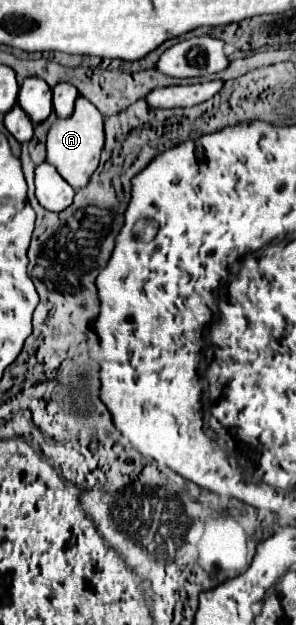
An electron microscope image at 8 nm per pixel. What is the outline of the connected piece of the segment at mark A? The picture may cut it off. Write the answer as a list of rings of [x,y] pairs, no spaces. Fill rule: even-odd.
[[[78,96],[74,114],[58,120],[48,130],[46,162],[54,164],[56,170],[64,176],[64,180],[72,188],[84,188],[100,164],[102,148],[104,148],[104,116],[100,114],[100,110],[90,100],[86,100],[84,96]]]

